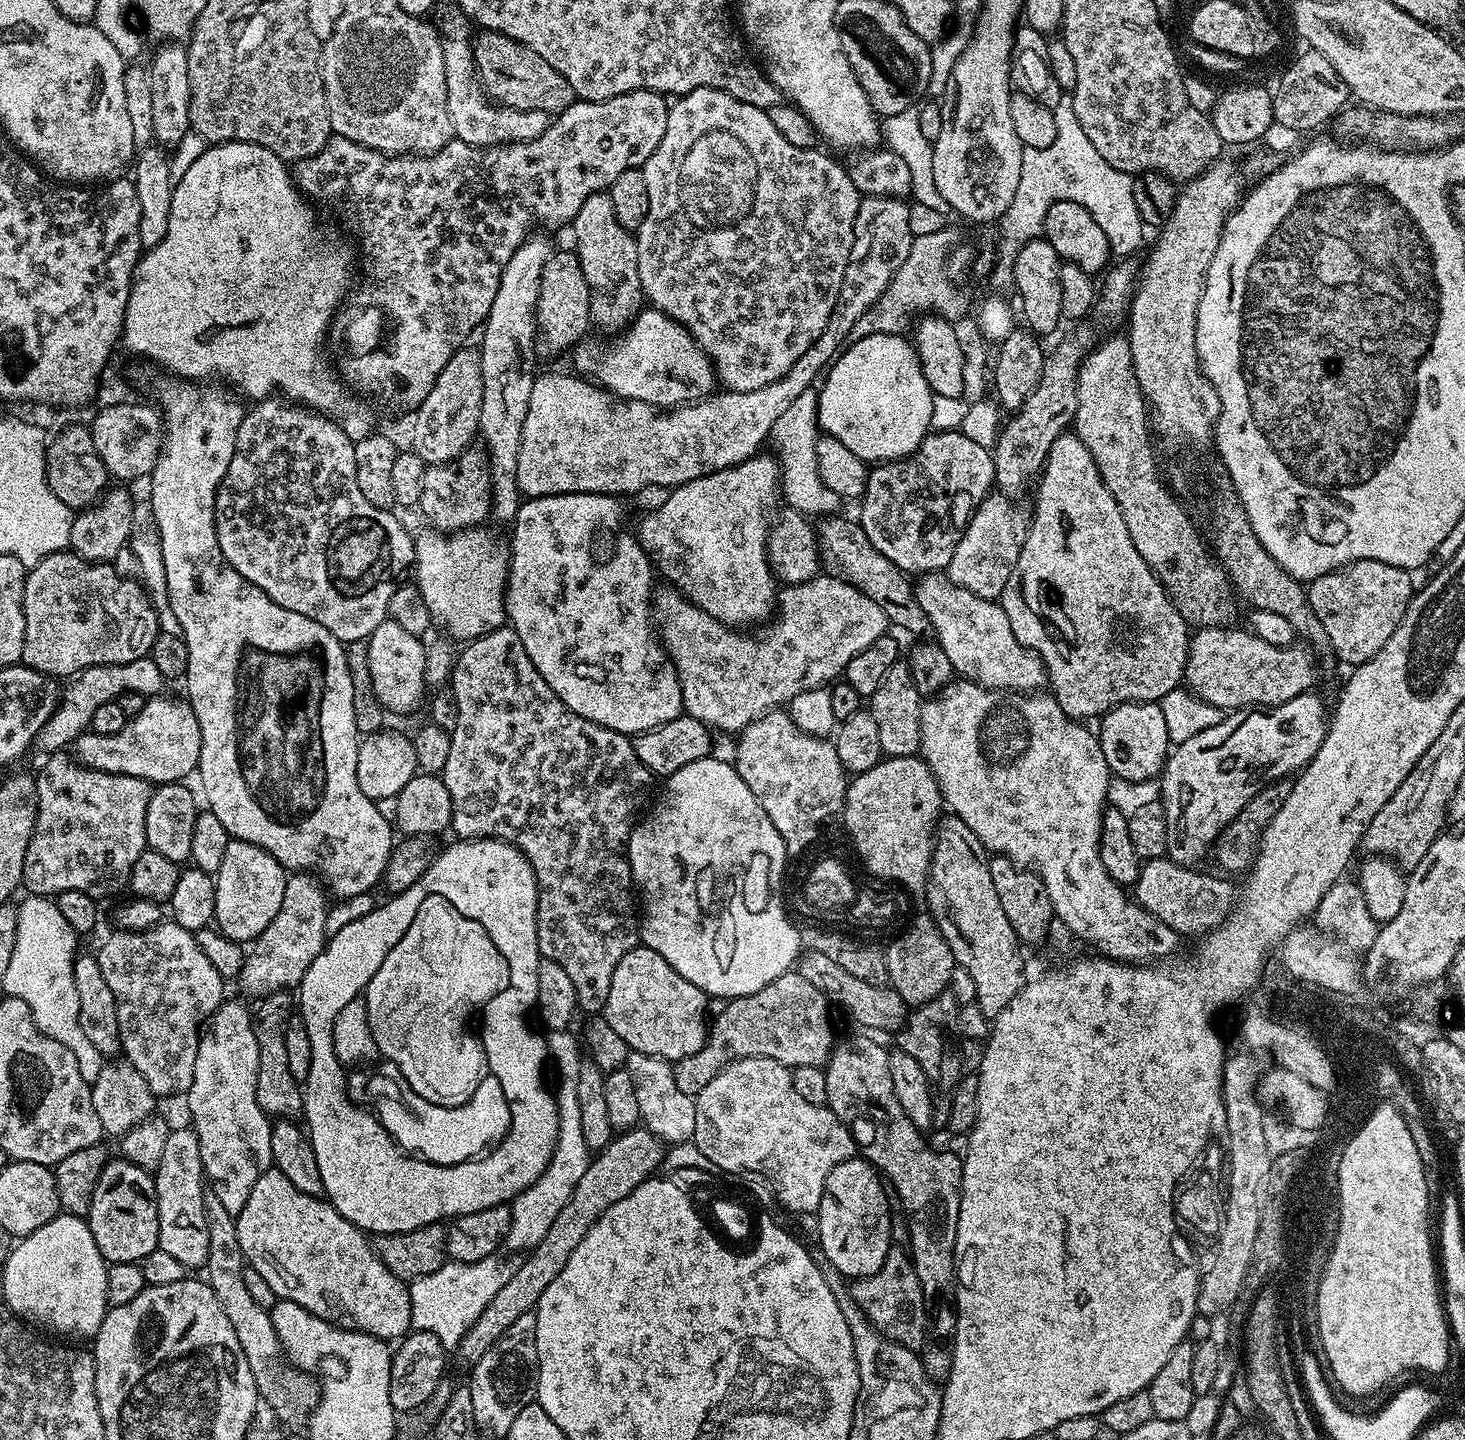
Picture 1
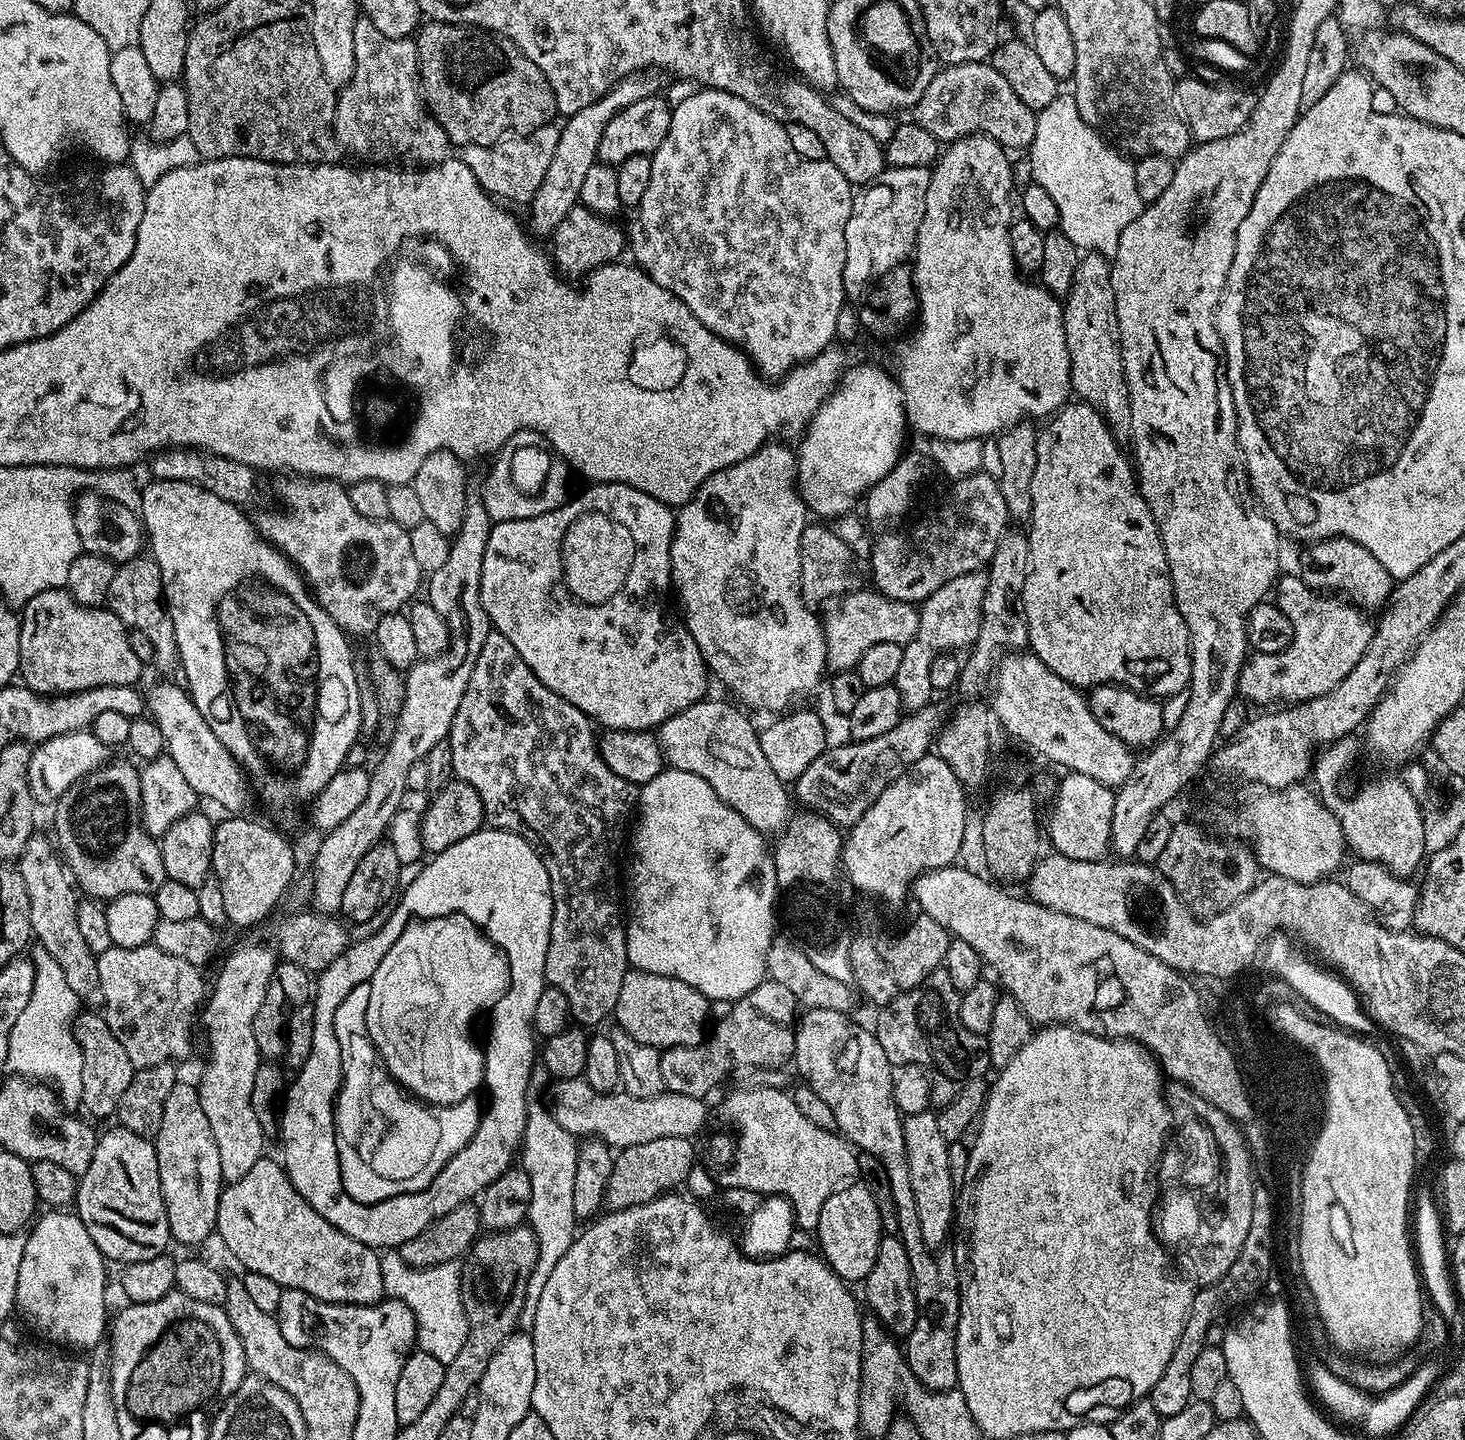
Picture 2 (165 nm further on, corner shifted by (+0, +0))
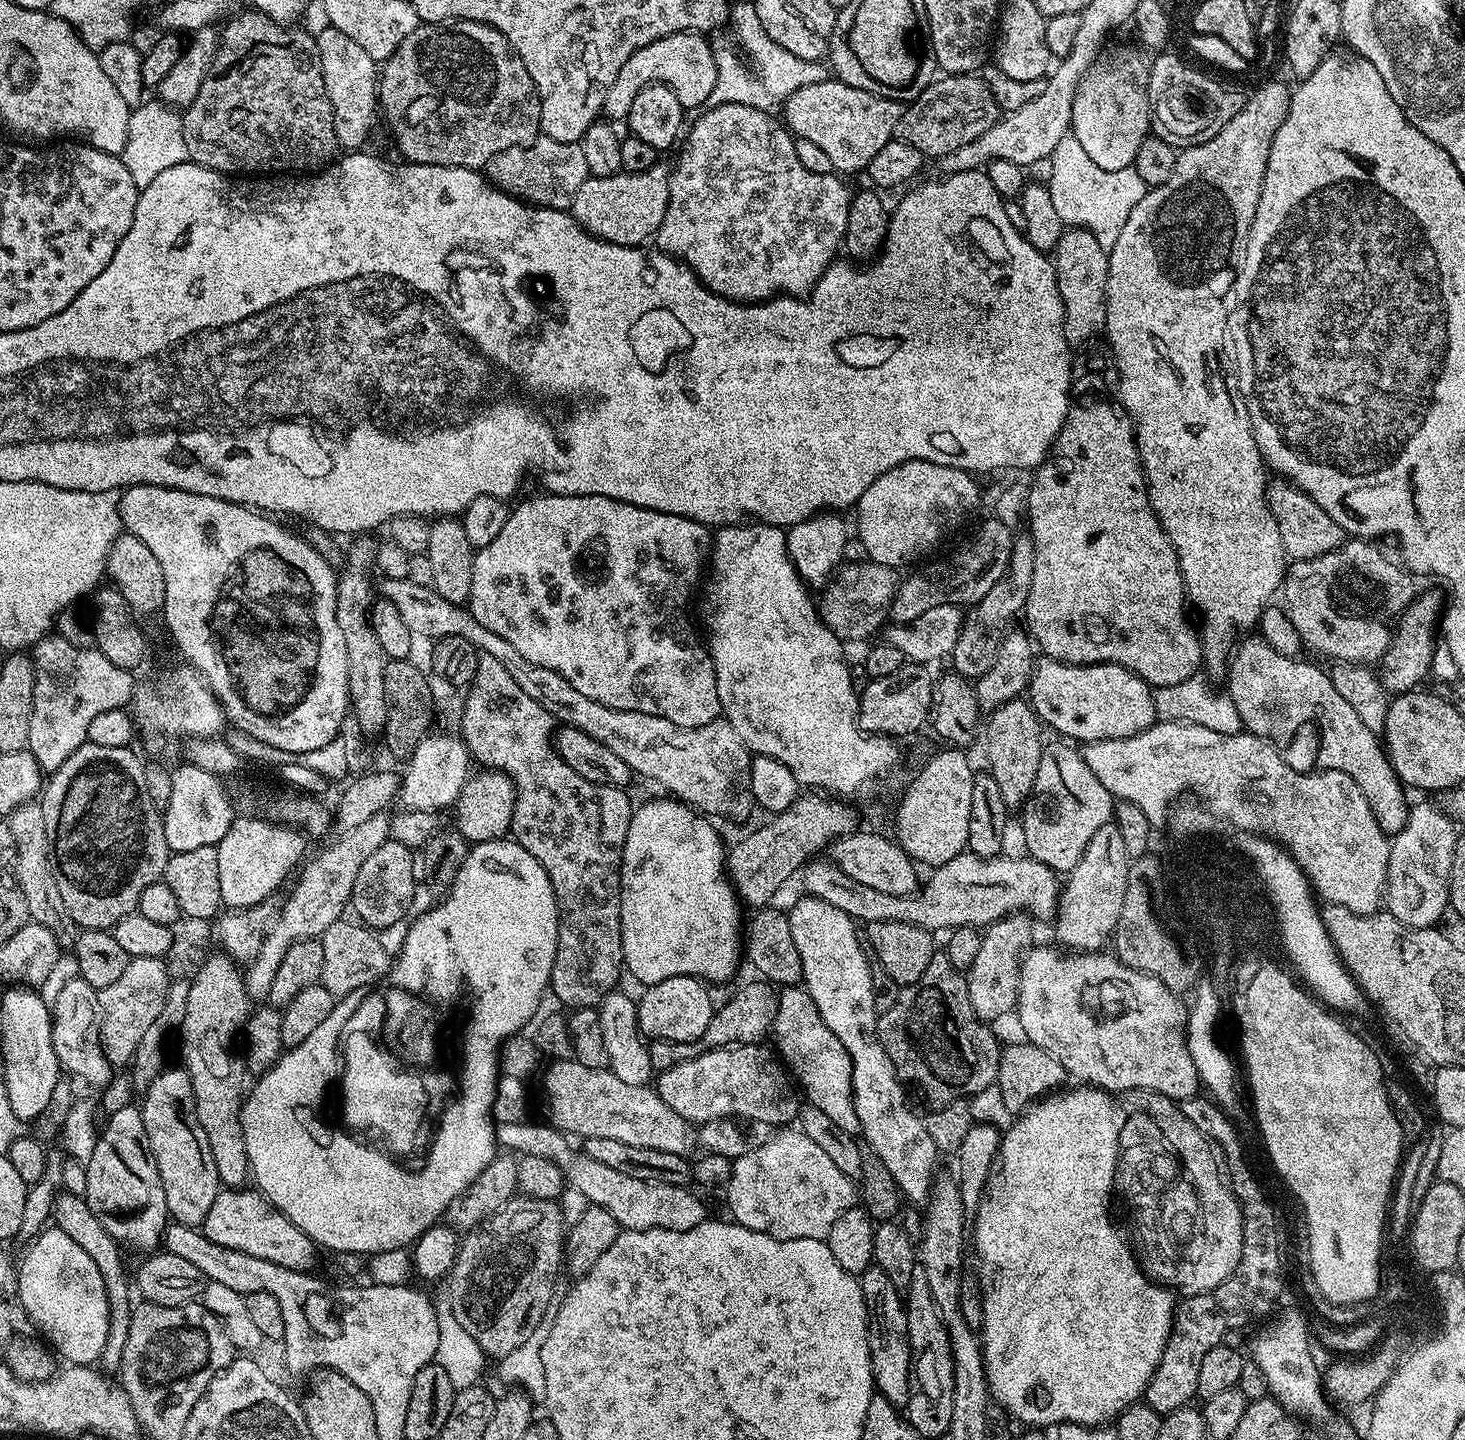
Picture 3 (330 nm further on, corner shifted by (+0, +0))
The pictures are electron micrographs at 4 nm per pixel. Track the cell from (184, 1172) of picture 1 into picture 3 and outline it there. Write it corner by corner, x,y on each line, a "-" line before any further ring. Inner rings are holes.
173,1066
165,1067
164,1071
158,1074
158,1078
154,1078
154,1082
152,1082
143,1093
144,1104
142,1103
140,1113
146,1126
146,1138
150,1138
150,1150
154,1154
154,1162
158,1162
158,1175
162,1178
162,1190
166,1190
168,1215
177,1224
184,1224
187,1228
196,1228
197,1226
203,1225
206,1214
210,1214
210,1206
214,1206
214,1198
222,1191
222,1185
218,1178
218,1170
214,1170
214,1157
210,1154
210,1141
206,1138
206,1134
198,1122
198,1114
194,1110
194,1090
190,1086
190,1074
182,1066
172,1067

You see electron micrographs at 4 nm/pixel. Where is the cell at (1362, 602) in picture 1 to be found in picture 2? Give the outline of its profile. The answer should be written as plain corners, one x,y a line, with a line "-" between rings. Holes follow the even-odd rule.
1331,536
1309,543
1305,548
1308,549
1300,556
1299,583
1303,587
1325,594
1339,594
1361,610
1380,610
1388,603
1394,581
1386,566
1382,566
1382,562
1378,562
1378,558
1374,558
1366,546
1345,536

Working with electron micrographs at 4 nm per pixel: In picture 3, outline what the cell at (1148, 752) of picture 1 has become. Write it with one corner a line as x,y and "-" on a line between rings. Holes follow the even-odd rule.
1040,658
1035,661
1026,692
1041,721
1072,742
1130,738
1157,723
1153,689
1117,664
1064,664

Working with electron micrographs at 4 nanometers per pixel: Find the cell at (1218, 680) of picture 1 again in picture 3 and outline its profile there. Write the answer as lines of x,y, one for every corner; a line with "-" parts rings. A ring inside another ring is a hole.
1348,538
1342,547
1330,550
1318,558
1293,560
1287,565
1287,579
1300,580
1300,600
1286,604
1286,611
1294,622
1294,630
1298,630
1301,645
1307,651
1309,648
1314,655
1325,656
1331,662
1341,664
1372,666
1375,660
1376,663
1383,661
1386,650
1392,646
1394,621
1414,595
1413,577
1407,567
1401,566
1395,559
1392,561
1372,544
1375,543
1364,538

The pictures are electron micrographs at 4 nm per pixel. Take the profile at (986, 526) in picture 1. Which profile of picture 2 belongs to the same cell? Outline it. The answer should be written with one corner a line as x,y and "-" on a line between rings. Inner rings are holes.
987,571
962,574
946,586
938,586
919,605
920,621
916,639
904,645
902,650
902,667
896,675
896,690
900,695
900,706
905,713
917,712
933,703
934,689
930,686
930,665
934,658
951,653
952,648
971,649
978,638
982,622
982,598
986,594

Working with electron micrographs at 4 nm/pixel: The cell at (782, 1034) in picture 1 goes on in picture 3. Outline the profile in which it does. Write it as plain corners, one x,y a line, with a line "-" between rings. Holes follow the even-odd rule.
753,979
753,984
739,985
733,998
726,1006
715,1009
710,1026
706,1026
706,1034
694,1042
670,1042
669,1040
653,1040
648,1044
648,1053
653,1069
657,1073
670,1070
684,1060
701,1056
712,1048
727,1048
730,1044
760,1044
763,1036
771,1033
772,1023
778,1011
778,992
773,985
763,979

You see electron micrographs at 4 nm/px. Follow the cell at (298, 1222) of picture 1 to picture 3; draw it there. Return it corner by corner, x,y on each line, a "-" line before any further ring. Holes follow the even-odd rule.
233,1188
231,1190
222,1190
214,1198
214,1206
210,1206
210,1214
206,1214
202,1225
202,1231
210,1242
216,1242
218,1246
226,1246
230,1250
242,1250
246,1254
254,1254
254,1258
266,1258
278,1266
286,1266
290,1270
299,1272
312,1272
316,1264
316,1252
318,1246
290,1218
286,1218
276,1207
271,1204
266,1197
261,1196
259,1191
251,1190
248,1192
244,1188

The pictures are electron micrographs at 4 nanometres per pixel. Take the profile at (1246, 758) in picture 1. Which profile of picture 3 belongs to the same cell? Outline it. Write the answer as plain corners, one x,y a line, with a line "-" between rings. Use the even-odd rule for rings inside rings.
1436,592
1413,595
1412,601
1405,606
1394,628
1392,646
1386,650
1378,676
1389,693
1411,692
1424,679
1429,679
1432,670
1432,656
1438,647
1438,625
1442,619
1442,600

